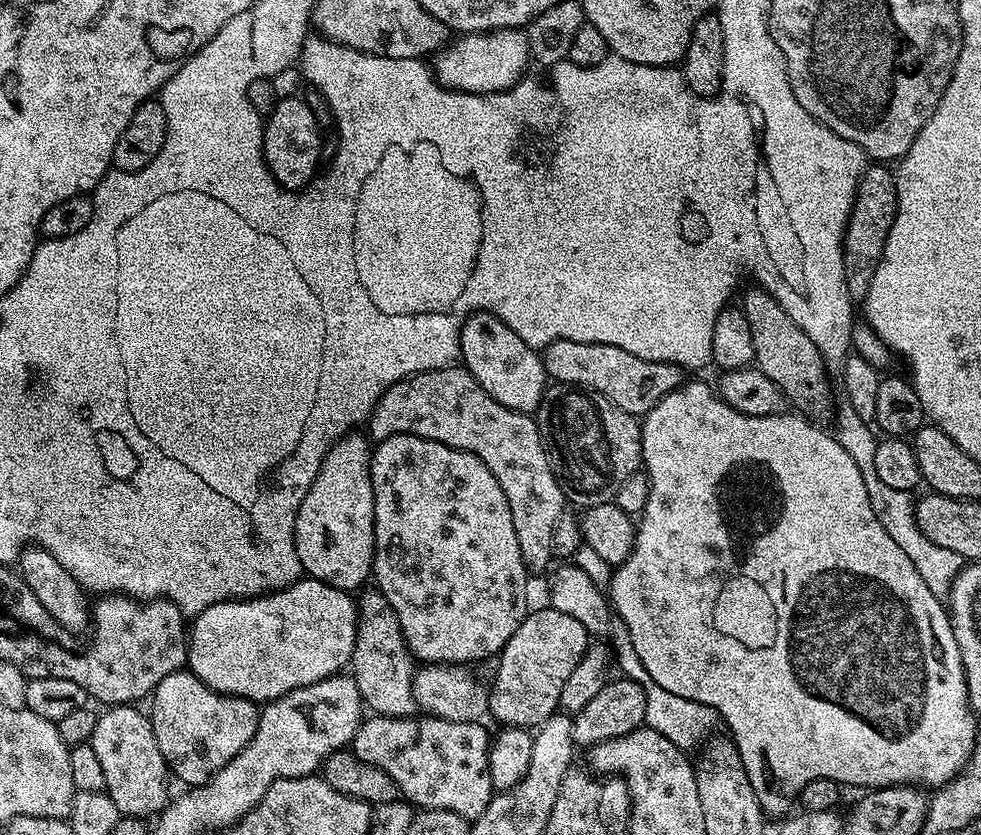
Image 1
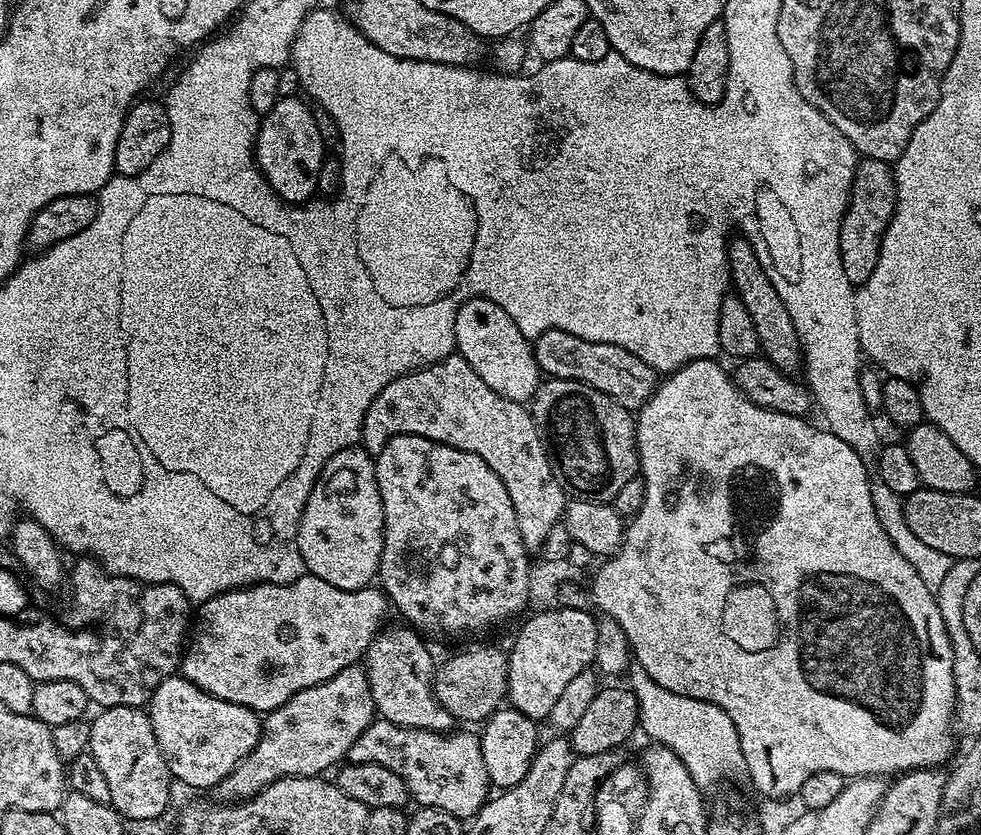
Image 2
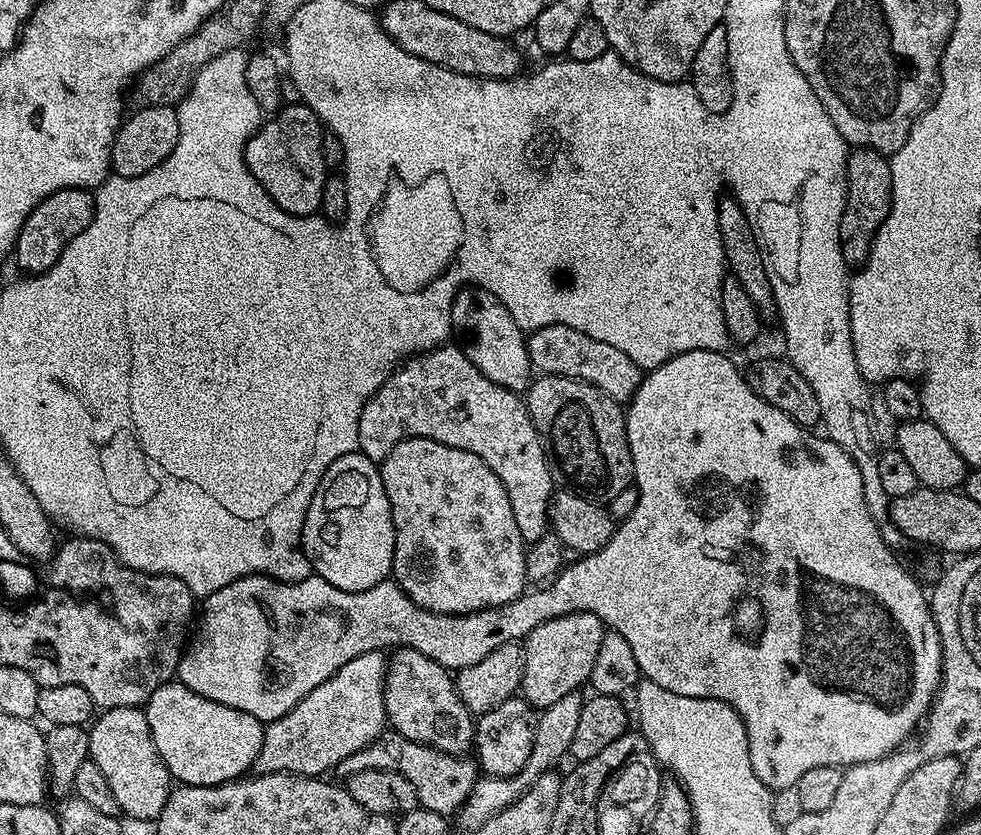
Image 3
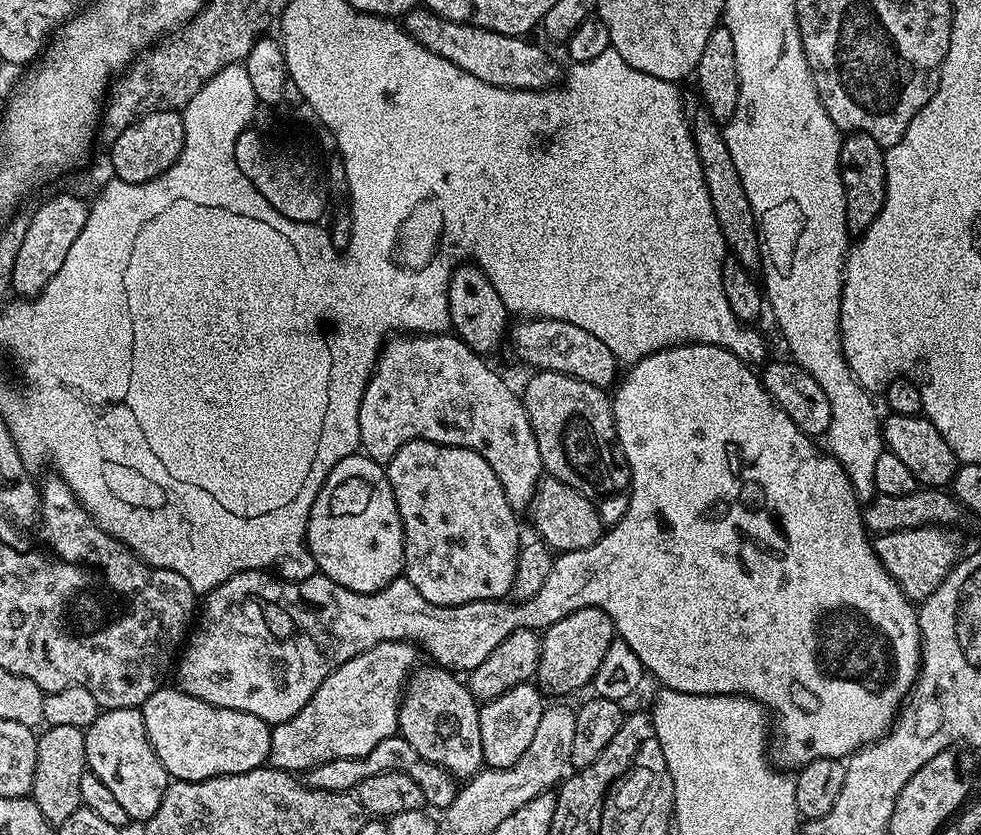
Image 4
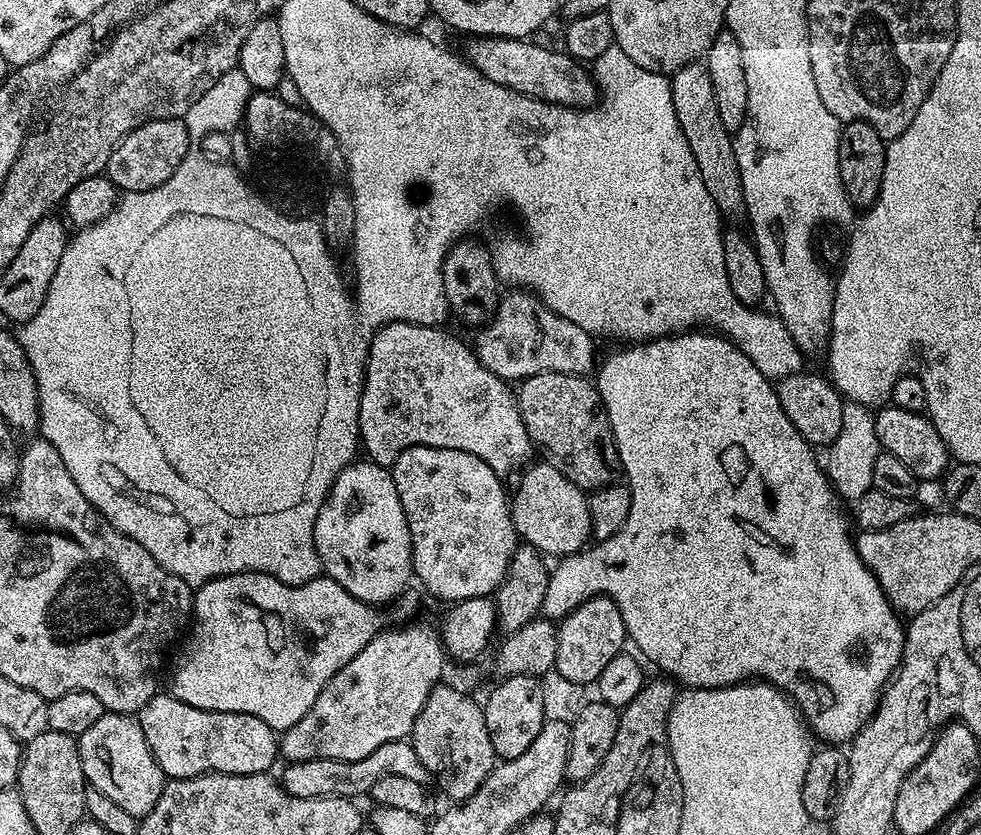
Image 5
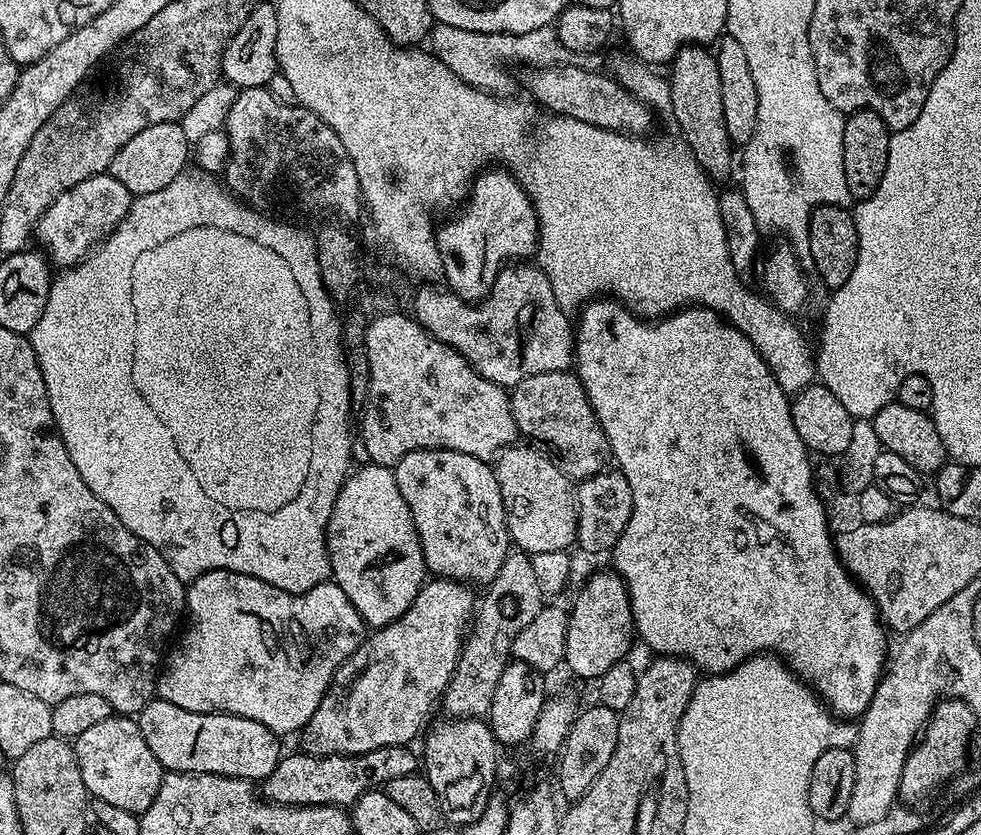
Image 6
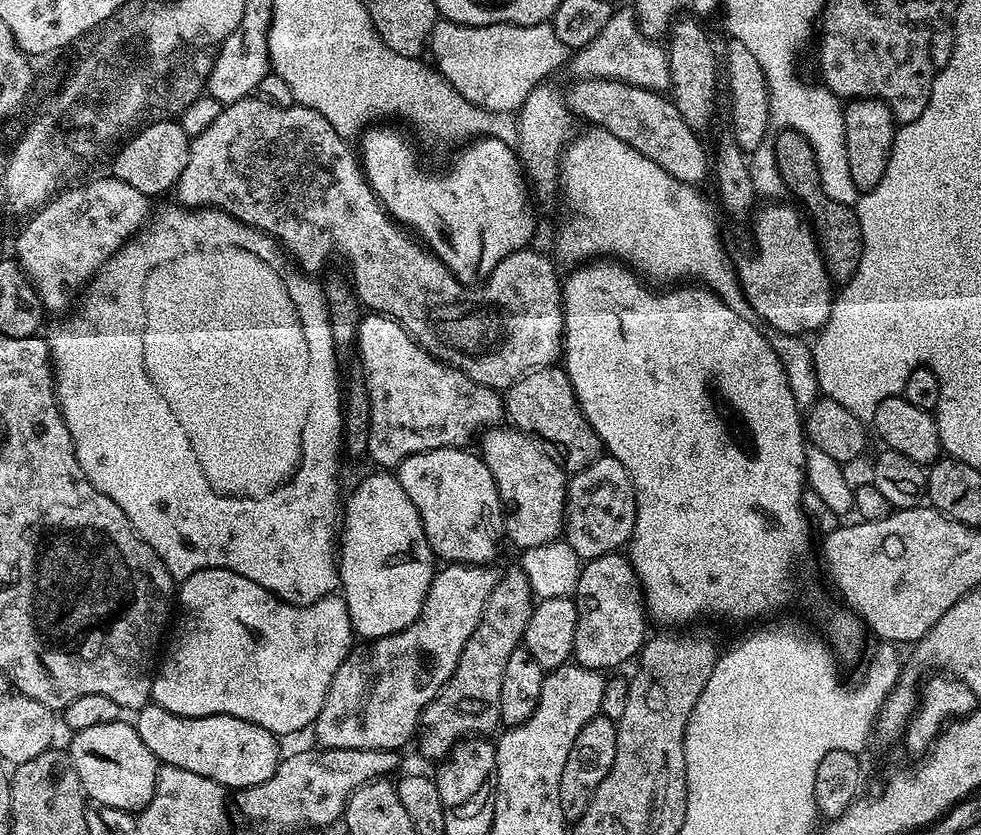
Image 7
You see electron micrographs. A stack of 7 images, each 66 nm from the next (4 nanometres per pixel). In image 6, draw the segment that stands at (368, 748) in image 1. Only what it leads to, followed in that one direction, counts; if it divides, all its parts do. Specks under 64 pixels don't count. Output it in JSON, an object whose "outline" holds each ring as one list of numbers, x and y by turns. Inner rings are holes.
{"outline":[[399,744,357,756,310,756,303,750,296,750,293,756,281,755,272,773,262,781,262,796,274,804,351,806,362,794,383,789,390,778,402,778,416,772,418,756,412,750]]}

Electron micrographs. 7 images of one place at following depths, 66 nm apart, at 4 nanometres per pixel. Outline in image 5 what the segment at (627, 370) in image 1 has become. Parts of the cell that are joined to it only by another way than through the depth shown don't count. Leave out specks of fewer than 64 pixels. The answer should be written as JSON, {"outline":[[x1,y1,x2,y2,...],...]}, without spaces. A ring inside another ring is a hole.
{"outline":[[512,290,509,296,505,295,492,313,490,322,479,329,474,343,474,351,482,366,490,370,498,378,509,382,519,382,528,376,543,372,557,372,571,376,587,377,597,367,597,341,582,326,574,326,570,318,562,318,562,314,554,314,554,310,545,308,539,296,531,290]]}

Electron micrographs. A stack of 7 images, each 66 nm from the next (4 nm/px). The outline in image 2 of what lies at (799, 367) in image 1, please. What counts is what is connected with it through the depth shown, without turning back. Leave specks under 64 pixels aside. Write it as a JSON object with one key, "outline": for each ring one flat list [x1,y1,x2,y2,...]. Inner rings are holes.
{"outline":[[747,238,729,239,726,251,729,281,736,295,749,311,750,318,753,319,754,327,757,328,761,353,776,368,787,372,795,371,800,364,800,342,794,330,793,320,787,313,786,306,783,305,782,298,778,295,778,290,774,289,771,273,764,264,758,262,758,254,754,250,752,241]]}

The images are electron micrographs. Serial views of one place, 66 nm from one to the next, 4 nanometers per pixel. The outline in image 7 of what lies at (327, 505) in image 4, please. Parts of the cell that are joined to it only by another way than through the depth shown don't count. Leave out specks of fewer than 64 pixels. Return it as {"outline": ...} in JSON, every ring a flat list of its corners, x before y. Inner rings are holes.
{"outline":[[384,470,373,471,347,497,342,508,342,527,338,532,338,567,338,588,348,607,352,631,357,637,364,636,360,638,371,642,402,631,420,617,432,585,432,577,438,571,438,564,433,557,418,510,414,510,414,502,406,498,406,490,402,490,395,475]]}

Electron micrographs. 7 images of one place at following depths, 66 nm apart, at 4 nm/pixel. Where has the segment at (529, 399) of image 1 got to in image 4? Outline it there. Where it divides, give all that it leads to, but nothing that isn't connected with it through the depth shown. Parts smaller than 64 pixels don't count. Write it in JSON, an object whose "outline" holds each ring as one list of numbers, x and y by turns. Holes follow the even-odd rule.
{"outline":[[471,262,459,265,452,272,448,283,448,319,451,331,481,354,494,351,503,340,505,343,510,328,510,313,498,290,494,290,486,274]]}

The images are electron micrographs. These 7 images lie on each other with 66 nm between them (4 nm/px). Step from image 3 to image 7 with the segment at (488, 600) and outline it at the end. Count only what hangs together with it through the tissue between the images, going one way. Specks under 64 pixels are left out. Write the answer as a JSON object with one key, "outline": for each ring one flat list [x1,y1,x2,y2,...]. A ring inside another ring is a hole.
{"outline":[[467,447,435,448,406,458,395,469,406,498,414,502,433,557,453,564,493,563,504,535,504,505,500,502,498,486,475,451]]}

